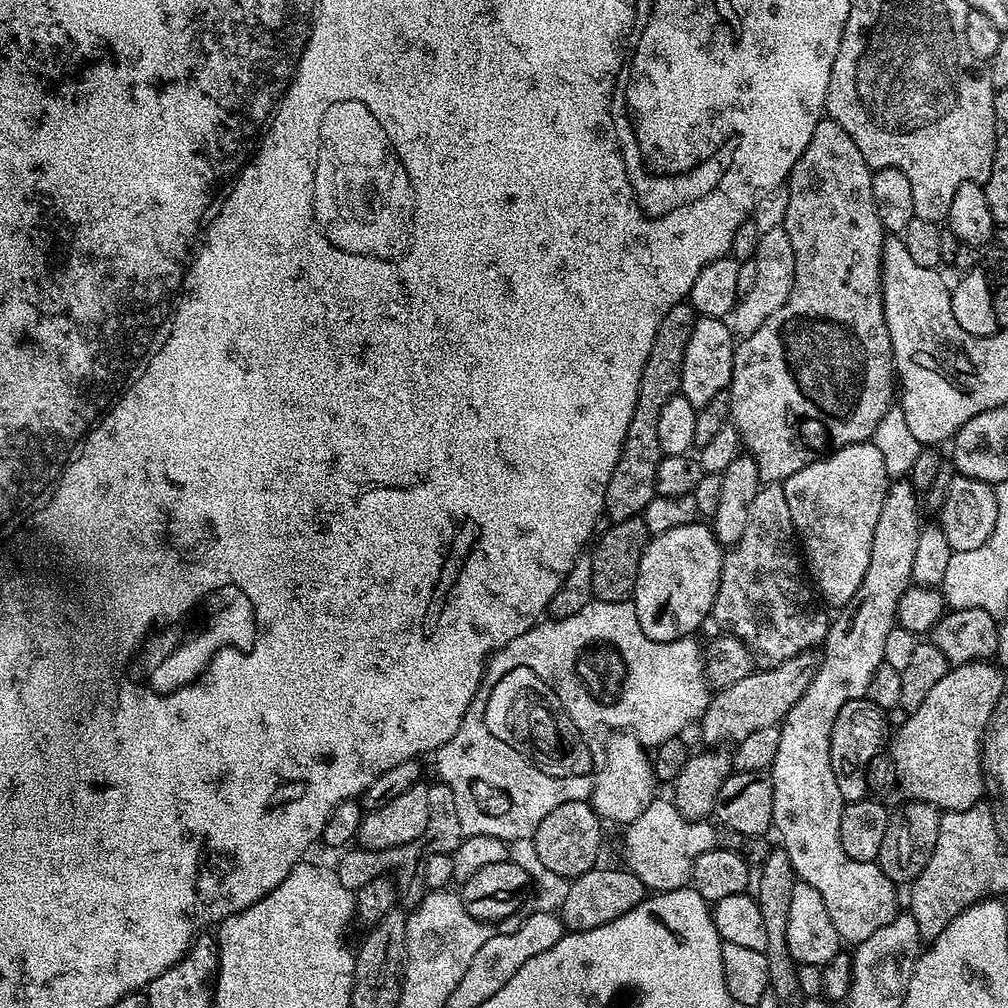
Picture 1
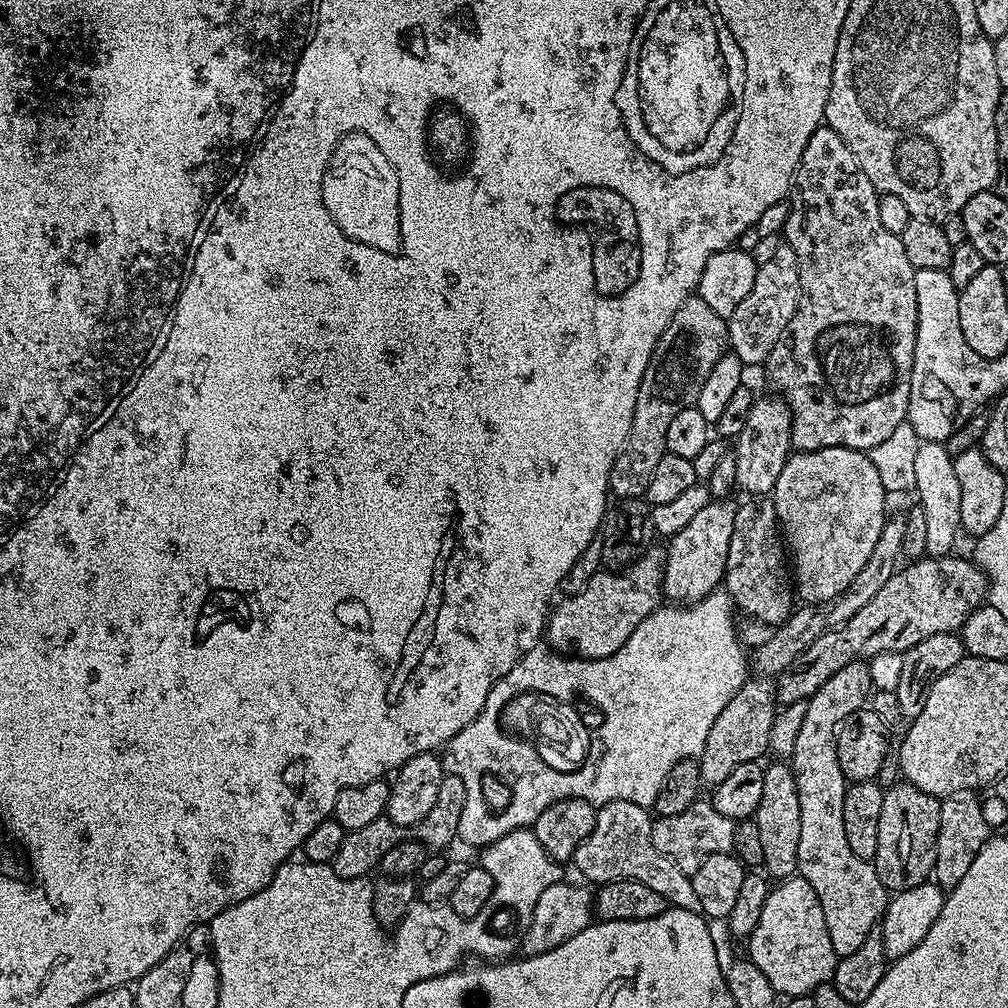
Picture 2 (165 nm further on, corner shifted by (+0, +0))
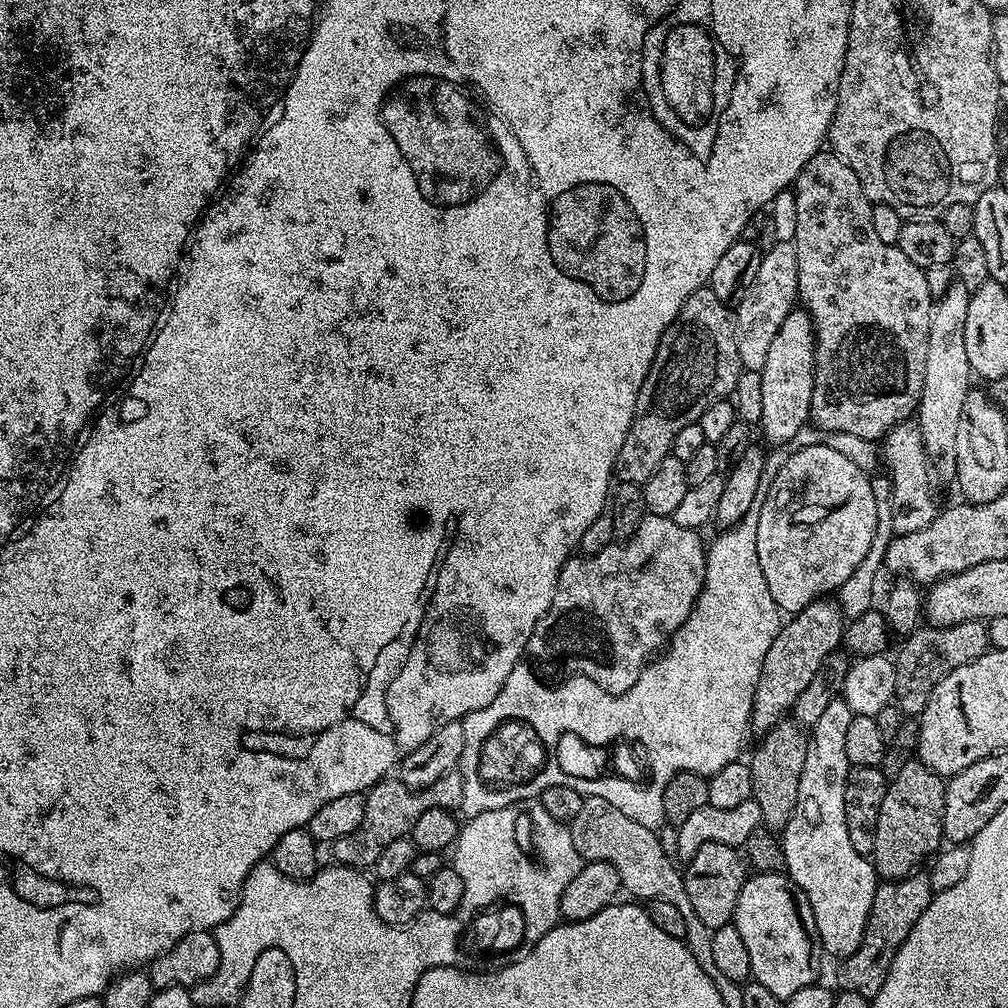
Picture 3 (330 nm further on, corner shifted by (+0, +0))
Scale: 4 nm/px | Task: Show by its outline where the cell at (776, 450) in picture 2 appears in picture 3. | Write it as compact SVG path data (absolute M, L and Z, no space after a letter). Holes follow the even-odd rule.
M794 310L786 314L786 322L774 336L770 345L770 354L766 358L766 366L759 372L762 378L762 418L758 432L772 443L779 446L790 442L798 430L809 423L812 415L812 391L814 390L814 374L816 373L816 332L812 328L812 320L807 312Z

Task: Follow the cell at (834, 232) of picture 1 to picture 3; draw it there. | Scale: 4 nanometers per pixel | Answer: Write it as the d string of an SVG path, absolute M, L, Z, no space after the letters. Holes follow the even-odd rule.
M828 150L816 153L810 162L798 174L794 185L796 205L798 206L798 230L794 230L794 243L798 254L798 300L803 311L812 320L812 328L816 332L816 373L814 374L814 390L812 391L811 423L822 430L841 432L842 434L858 434L858 438L879 441L888 435L898 424L905 423L908 416L920 407L920 395L926 378L926 346L930 342L930 318L934 297L926 282L925 269L914 266L906 254L902 254L899 246L882 242L874 231L872 217L873 203L862 190L854 170L845 164L839 156Z

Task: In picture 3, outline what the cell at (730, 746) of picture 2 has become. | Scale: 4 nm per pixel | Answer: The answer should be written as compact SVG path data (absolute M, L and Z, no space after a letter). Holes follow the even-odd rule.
M821 598L806 605L789 619L792 620L789 624L787 621L781 627L774 642L770 642L770 650L766 650L752 703L751 727L755 731L757 728L757 733L769 732L779 720L791 713L794 702L798 702L798 694L802 694L814 674L820 672L824 659L841 647L846 621L839 603L832 601L831 604L830 601L831 599Z

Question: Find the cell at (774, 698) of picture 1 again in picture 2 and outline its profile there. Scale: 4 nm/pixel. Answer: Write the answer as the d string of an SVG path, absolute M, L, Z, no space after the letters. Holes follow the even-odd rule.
M956 555L928 556L905 563L905 568L903 565L897 570L890 582L886 582L886 586L882 586L882 590L878 590L878 594L874 594L874 598L870 598L870 602L866 602L866 606L862 606L862 610L858 610L858 614L854 614L850 622L822 634L818 642L802 650L802 654L793 662L791 668L775 677L777 701L781 705L808 701L823 686L826 678L834 678L834 674L838 674L842 666L874 657L883 651L909 652L914 646L918 646L918 642L931 638L933 634L946 634L963 628L966 618L970 618L970 614L974 614L974 610L985 603L988 579L975 562L971 559L963 560Z

